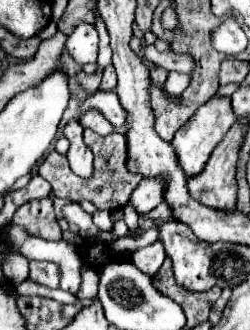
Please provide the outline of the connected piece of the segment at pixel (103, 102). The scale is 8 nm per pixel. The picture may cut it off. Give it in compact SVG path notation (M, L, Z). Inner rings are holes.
M96 91L92 97L88 97L88 99L84 101L84 105L80 107L78 115L82 115L82 113L84 113L86 109L90 109L90 107L96 107L114 127L120 127L120 125L126 121L126 111L122 109L116 93Z

